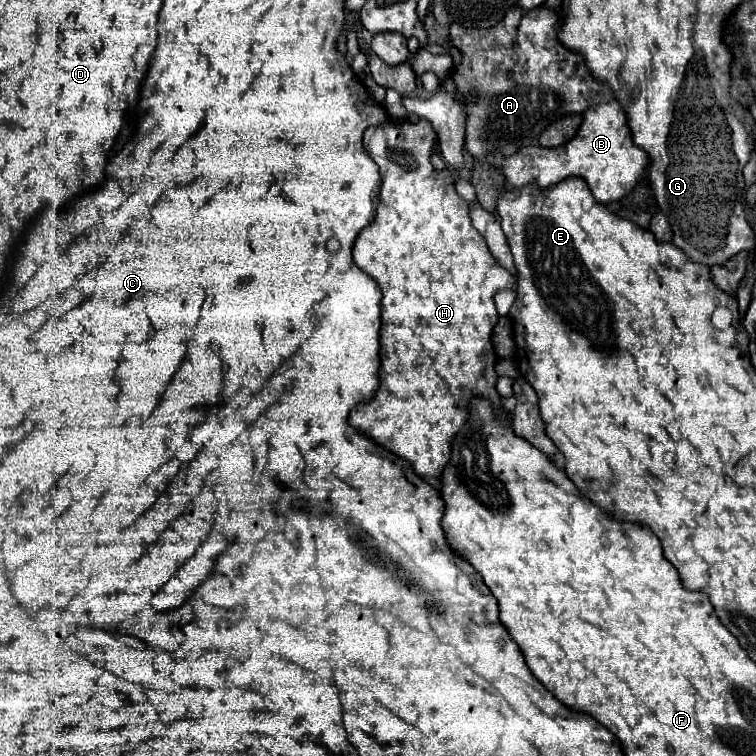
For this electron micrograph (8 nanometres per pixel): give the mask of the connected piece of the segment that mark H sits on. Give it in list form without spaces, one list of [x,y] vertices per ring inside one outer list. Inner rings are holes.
[[[420,119],[418,123],[412,123],[412,121],[402,121],[402,123],[386,121],[386,123],[378,125],[378,127],[370,127],[364,133],[364,149],[368,151],[368,155],[380,167],[382,189],[380,189],[380,201],[378,201],[378,209],[376,209],[374,221],[358,233],[354,245],[352,245],[352,259],[354,259],[354,263],[366,275],[370,275],[372,279],[380,281],[380,291],[382,291],[380,321],[382,321],[382,327],[380,327],[380,389],[376,393],[376,399],[372,399],[372,401],[366,404],[358,405],[351,411],[349,424],[360,431],[362,435],[366,435],[368,439],[372,439],[374,443],[378,443],[380,447],[384,447],[386,451],[394,453],[400,459],[406,459],[412,465],[412,469],[416,471],[416,475],[420,475],[424,479],[432,479],[432,477],[438,479],[438,475],[442,475],[442,467],[450,461],[450,443],[452,443],[454,435],[462,429],[462,423],[466,421],[464,415],[468,415],[468,401],[474,395],[482,395],[482,397],[494,401],[496,409],[502,409],[500,395],[494,389],[498,375],[494,371],[496,355],[494,355],[494,349],[492,349],[492,343],[490,343],[492,329],[498,323],[498,313],[496,313],[496,307],[494,307],[494,295],[498,291],[502,291],[502,289],[514,289],[516,287],[516,277],[508,269],[504,269],[492,257],[492,253],[486,247],[484,237],[472,227],[472,221],[470,221],[470,215],[468,215],[468,203],[454,189],[456,177],[454,177],[452,169],[446,167],[442,171],[436,171],[432,167],[430,153],[434,151],[434,147],[436,147],[436,133],[434,133],[432,125],[428,121],[424,121],[424,119]]]

